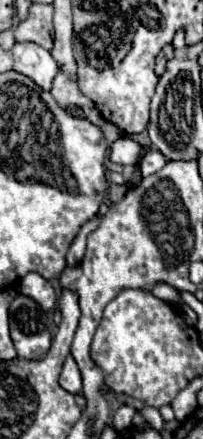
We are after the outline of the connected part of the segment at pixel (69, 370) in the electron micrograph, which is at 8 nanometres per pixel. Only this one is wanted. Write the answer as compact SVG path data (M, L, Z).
M72 356L66 358L64 362L64 368L62 368L62 374L60 374L60 386L70 392L70 394L80 394L82 390L82 378L80 378L80 370L74 362Z

